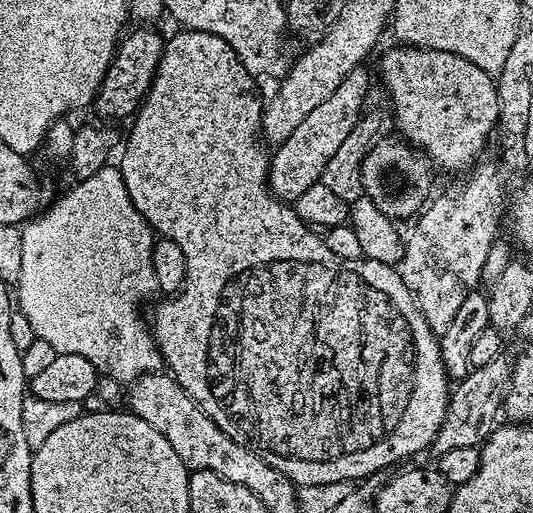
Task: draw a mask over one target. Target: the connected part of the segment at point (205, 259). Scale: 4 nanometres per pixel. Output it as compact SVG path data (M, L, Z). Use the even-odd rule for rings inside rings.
M186 28L178 32L180 34L166 39L151 88L134 115L131 123L135 123L132 124L131 131L125 134L125 141L121 146L123 155L120 156L119 162L117 161L117 168L129 192L129 200L143 212L143 219L151 225L152 231L173 240L181 247L181 252L185 252L185 264L187 265L185 284L179 289L178 294L162 299L163 303L155 310L155 319L150 319L149 322L149 329L159 355L163 358L164 367L172 378L179 381L179 386L185 388L189 397L203 409L205 416L209 416L213 424L217 424L217 428L225 432L225 436L237 440L237 444L261 456L265 464L277 468L277 472L290 478L296 487L333 484L356 480L355 478L367 480L370 474L399 463L410 454L417 453L418 450L426 451L445 420L449 379L447 369L443 367L441 360L439 339L429 328L429 324L425 324L425 316L421 316L415 297L409 292L409 288L405 288L403 277L399 275L394 265L378 262L372 258L358 258L355 260L355 270L359 270L357 278L335 266L337 255L329 252L322 237L296 216L294 209L288 203L280 202L272 194L270 185L268 185L269 154L268 151L263 151L264 143L261 141L261 123L265 102L262 97L259 99L259 94L255 91L256 79L242 66L237 52L229 43L221 40L221 36ZM363 278L367 278L367 282L375 282L379 290L387 290L387 294L391 294L391 298L399 302L399 310L407 314L407 322L411 322L411 326L403 326L401 320L393 320L391 302L387 302L379 292L373 292L371 286L369 290L365 290ZM417 389L419 390L419 422L402 422L406 417L407 406L410 405L411 398L414 398ZM385 441L387 442L385 446L393 442L395 452L371 452L371 449L377 448L380 442Z

